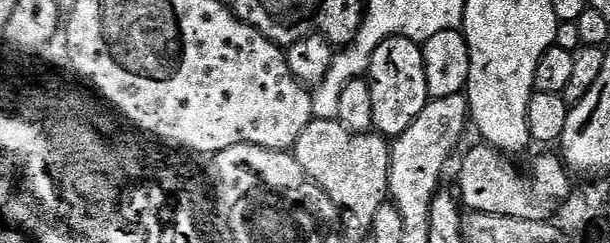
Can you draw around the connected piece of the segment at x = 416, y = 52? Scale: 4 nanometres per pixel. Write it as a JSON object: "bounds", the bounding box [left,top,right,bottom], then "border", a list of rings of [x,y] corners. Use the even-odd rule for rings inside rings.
{"bounds":[365,38,428,140],"border":[[[408,38],[385,40],[373,52],[365,75],[373,92],[373,127],[388,140],[394,140],[417,120],[421,108],[428,102],[425,84],[425,60],[420,43]]]}

